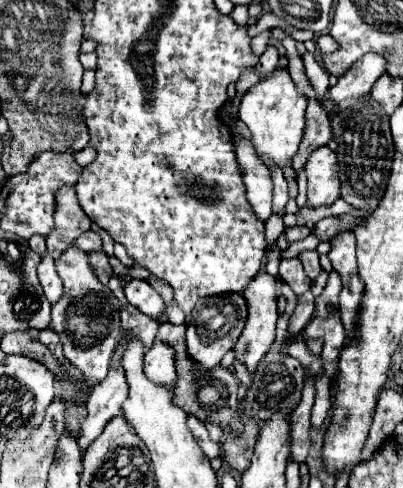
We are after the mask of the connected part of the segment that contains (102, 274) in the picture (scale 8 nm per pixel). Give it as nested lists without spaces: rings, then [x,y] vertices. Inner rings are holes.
[[[92,252],[92,254],[88,256],[88,260],[90,260],[90,264],[92,264],[92,268],[94,268],[96,276],[98,276],[98,280],[100,280],[102,284],[108,284],[110,276],[112,276],[112,268],[110,268],[110,264],[108,264],[108,256],[106,256],[104,252]]]

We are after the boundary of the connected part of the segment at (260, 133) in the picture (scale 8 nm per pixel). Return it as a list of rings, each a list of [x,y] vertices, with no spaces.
[[[276,68],[268,78],[264,78],[258,86],[250,88],[248,94],[244,94],[238,118],[248,126],[252,132],[252,144],[256,148],[256,156],[266,166],[278,166],[288,182],[288,194],[290,198],[298,196],[298,184],[296,184],[296,172],[292,168],[292,158],[298,152],[298,146],[304,136],[306,128],[306,100],[298,94],[290,72],[284,68]]]

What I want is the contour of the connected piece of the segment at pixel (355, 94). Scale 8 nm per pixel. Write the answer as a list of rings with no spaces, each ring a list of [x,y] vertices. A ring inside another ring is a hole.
[[[366,54],[338,78],[338,84],[330,88],[330,96],[336,104],[342,104],[352,98],[364,98],[370,94],[374,82],[384,72],[386,72],[386,60],[382,56]]]

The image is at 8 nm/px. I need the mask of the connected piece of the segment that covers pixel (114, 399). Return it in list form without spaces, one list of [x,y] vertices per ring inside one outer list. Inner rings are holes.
[[[116,348],[112,360],[110,360],[110,370],[104,382],[98,382],[88,400],[86,400],[86,418],[84,424],[80,424],[80,434],[76,438],[80,452],[84,454],[86,448],[102,434],[104,426],[110,422],[110,418],[122,414],[122,402],[128,396],[128,384],[124,378],[124,370],[120,366],[120,348]]]

